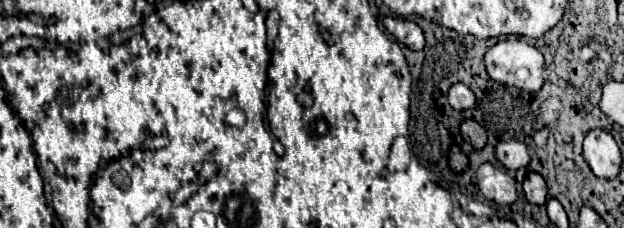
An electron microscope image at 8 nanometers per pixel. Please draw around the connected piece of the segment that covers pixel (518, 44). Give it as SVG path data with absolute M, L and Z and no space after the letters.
M500 39L486 51L486 71L494 81L522 91L540 91L544 83L544 57L524 39Z

